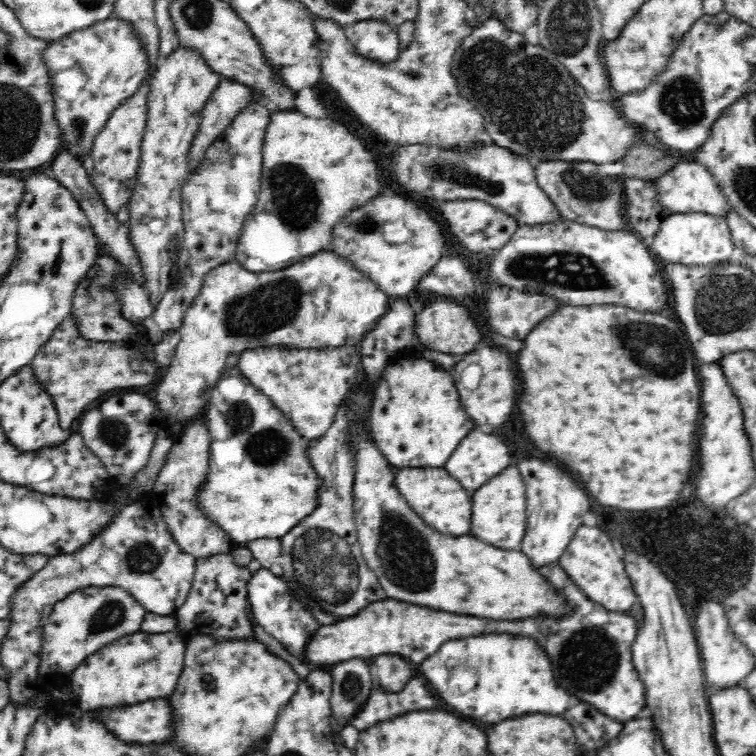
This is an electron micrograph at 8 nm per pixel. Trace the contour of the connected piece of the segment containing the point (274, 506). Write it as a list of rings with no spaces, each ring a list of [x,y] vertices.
[[[226,366],[220,371],[205,408],[211,437],[210,464],[214,464],[214,468],[210,466],[208,472],[210,488],[198,494],[200,504],[206,513],[208,508],[214,512],[214,521],[222,524],[222,529],[237,545],[256,539],[279,539],[318,508],[322,477],[308,455],[316,440],[303,436],[272,399],[242,375],[238,366]]]

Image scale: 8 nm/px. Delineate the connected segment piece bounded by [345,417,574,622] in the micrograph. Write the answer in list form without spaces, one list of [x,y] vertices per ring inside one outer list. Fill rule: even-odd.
[[[354,417],[346,428],[345,442],[347,450],[353,452],[353,511],[355,531],[361,547],[363,560],[367,567],[377,576],[388,597],[410,604],[422,604],[430,608],[438,608],[454,614],[480,616],[488,620],[526,620],[534,616],[546,618],[564,618],[574,612],[574,606],[568,598],[560,596],[554,584],[542,576],[540,568],[522,550],[494,548],[474,536],[442,536],[426,523],[417,512],[410,508],[406,498],[398,490],[395,483],[396,470],[380,451],[376,441],[369,432],[366,418]],[[468,582],[472,584],[472,596],[466,598]]]

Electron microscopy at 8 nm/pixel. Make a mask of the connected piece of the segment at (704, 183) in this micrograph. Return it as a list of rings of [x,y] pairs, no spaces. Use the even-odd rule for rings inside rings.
[[[694,160],[694,162],[682,162],[670,172],[666,172],[656,179],[658,183],[658,197],[673,213],[702,212],[712,216],[726,216],[732,212],[733,208],[726,195],[720,189],[718,177],[704,164]]]

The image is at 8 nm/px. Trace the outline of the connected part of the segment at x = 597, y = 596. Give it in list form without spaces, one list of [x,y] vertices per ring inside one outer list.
[[[580,525],[572,540],[563,550],[559,563],[574,580],[574,584],[578,585],[578,588],[590,600],[606,606],[608,610],[628,611],[636,604],[636,592],[632,588],[627,571],[624,570],[624,563],[620,560],[620,556],[614,552],[612,540],[600,526],[588,528],[588,526]]]

